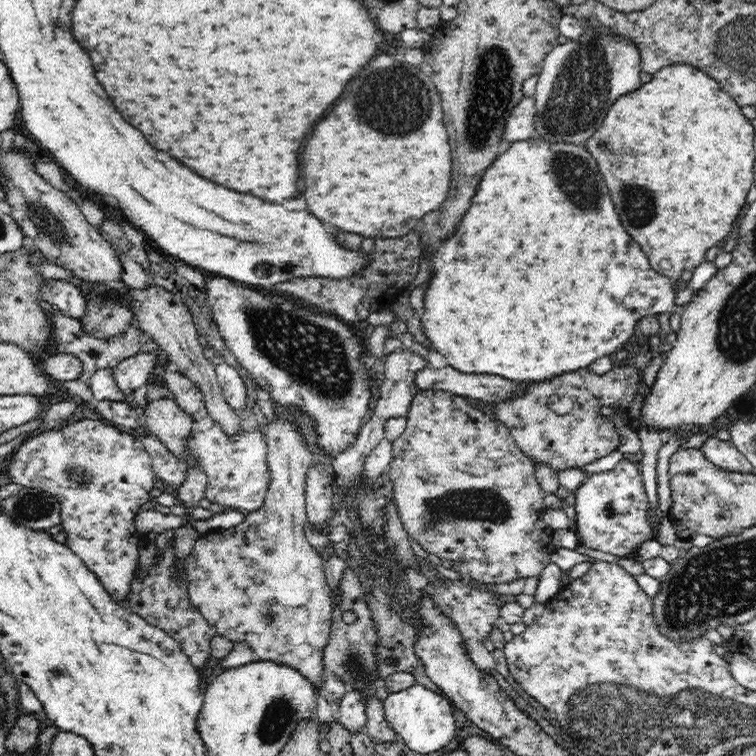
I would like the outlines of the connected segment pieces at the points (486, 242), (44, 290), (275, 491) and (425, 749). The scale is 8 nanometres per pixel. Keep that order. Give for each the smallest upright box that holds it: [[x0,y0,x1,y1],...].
[[420,138,678,382],[39,279,86,320],[187,416,333,696],[383,685,457,754]]

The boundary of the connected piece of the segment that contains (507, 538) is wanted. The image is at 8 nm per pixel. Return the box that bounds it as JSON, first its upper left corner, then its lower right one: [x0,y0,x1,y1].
[389,390,555,584]

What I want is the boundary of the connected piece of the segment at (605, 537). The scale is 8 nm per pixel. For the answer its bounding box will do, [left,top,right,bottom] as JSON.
[575,456,657,558]

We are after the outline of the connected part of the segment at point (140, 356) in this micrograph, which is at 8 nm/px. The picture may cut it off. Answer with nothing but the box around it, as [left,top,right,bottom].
[112,351,158,401]

